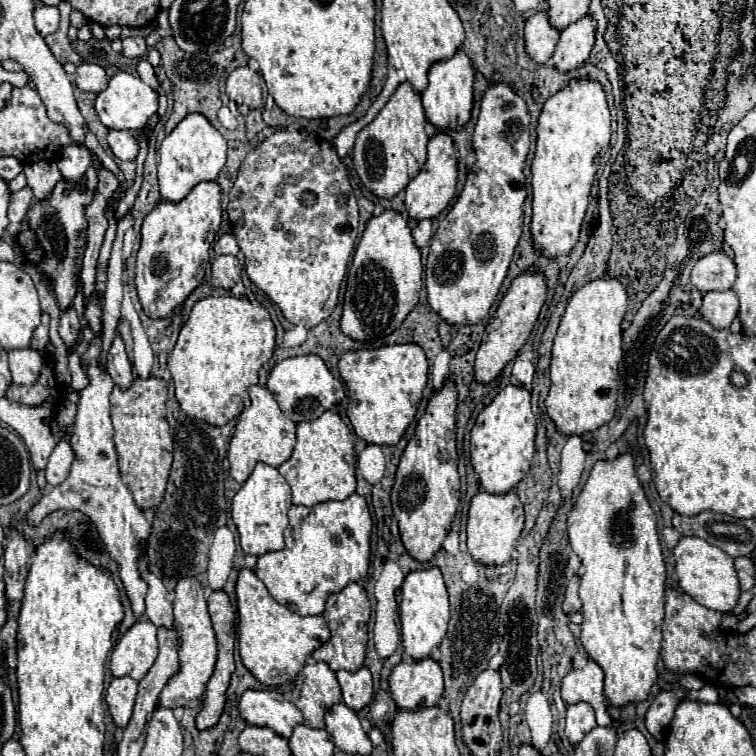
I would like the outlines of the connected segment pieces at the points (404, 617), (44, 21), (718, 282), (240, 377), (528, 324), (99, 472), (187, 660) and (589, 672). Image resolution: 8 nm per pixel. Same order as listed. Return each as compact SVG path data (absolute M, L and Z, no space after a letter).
M438 568L410 572L400 590L400 624L402 624L402 644L404 652L412 660L430 658L432 648L440 646L442 638L448 630L450 608L448 608L448 592Z
M40 6L34 10L34 22L40 36L48 36L58 30L60 12L56 6Z
M712 252L692 268L692 284L702 292L730 290L736 280L736 264L724 252Z
M208 296L194 304L168 358L176 400L192 418L224 426L250 404L248 388L258 384L258 370L272 358L276 330L266 308L234 296Z
M528 270L512 282L510 290L504 294L504 298L496 310L496 318L502 322L502 326L498 330L486 334L486 338L482 340L480 350L476 354L476 362L474 362L476 382L480 382L480 384L492 382L504 370L504 366L516 358L518 350L524 346L524 342L528 340L528 336L538 320L544 300L546 300L546 280L538 272Z
M96 292L88 298L88 302L84 306L84 320L92 328L94 338L90 340L88 350L80 356L80 364L84 366L90 384L84 390L80 390L78 412L76 412L74 424L72 424L70 434L68 434L68 442L74 450L74 464L72 464L70 476L62 484L54 486L54 488L48 488L48 492L42 496L42 500L30 510L28 518L30 518L30 524L38 524L46 514L50 514L58 508L84 512L92 520L92 524L96 526L106 550L116 560L120 578L122 578L122 582L126 586L126 592L128 592L128 598L132 602L132 610L140 618L146 610L144 608L144 596L148 592L148 586L140 578L136 562L146 548L144 542L150 536L150 524L148 524L146 516L140 512L140 508L136 506L136 502L132 498L132 492L122 482L120 470L118 470L118 456L116 456L116 448L114 448L114 440L112 440L114 428L112 428L112 422L110 422L110 392L114 388L114 382L112 382L110 374L100 364L102 300Z
M182 578L176 584L174 592L176 592L174 624L180 634L180 648L178 648L180 670L178 670L178 674L174 674L174 678L170 678L170 682L166 682L166 686L162 688L162 692L158 696L158 706L162 706L162 708L178 708L178 706L186 706L192 700L198 700L204 694L206 684L214 672L216 654L218 654L202 584L196 578Z
M588 660L580 670L572 670L562 680L562 700L566 704L588 702L596 710L598 725L611 726L612 719L608 713L607 700L604 696L604 672L602 668Z

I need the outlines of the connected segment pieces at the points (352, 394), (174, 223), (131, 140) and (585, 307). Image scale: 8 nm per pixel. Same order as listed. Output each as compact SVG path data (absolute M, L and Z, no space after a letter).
M394 344L394 346L376 348L376 350L346 352L338 362L338 370L348 388L348 418L354 426L354 432L368 444L378 444L378 446L396 444L404 436L408 424L414 420L426 388L428 360L424 350L418 344Z
M210 180L196 184L180 202L160 200L142 222L142 244L136 256L136 290L150 318L166 318L202 282L210 264L210 244L222 221L221 187Z
M110 130L108 132L108 146L112 148L114 156L120 160L134 160L138 154L138 142L132 132L126 130Z
M614 278L584 284L570 298L552 346L550 392L546 412L560 434L586 434L608 424L616 412L618 366L622 360L622 320L628 306L626 288Z

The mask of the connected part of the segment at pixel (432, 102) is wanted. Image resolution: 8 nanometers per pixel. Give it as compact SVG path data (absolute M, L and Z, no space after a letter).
M458 50L454 58L436 62L430 68L428 80L430 80L428 88L422 92L422 104L424 104L428 122L436 126L438 130L462 130L464 124L470 120L472 106L474 106L472 104L474 102L474 90L472 90L474 68L470 58L462 50Z

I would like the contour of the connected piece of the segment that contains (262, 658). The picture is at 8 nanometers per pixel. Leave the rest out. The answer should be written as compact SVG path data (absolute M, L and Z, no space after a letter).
M240 570L236 596L239 618L236 639L240 658L252 676L264 686L292 682L306 664L306 658L330 640L330 630L322 616L298 616L296 612L290 612L268 594L264 582L252 570Z

